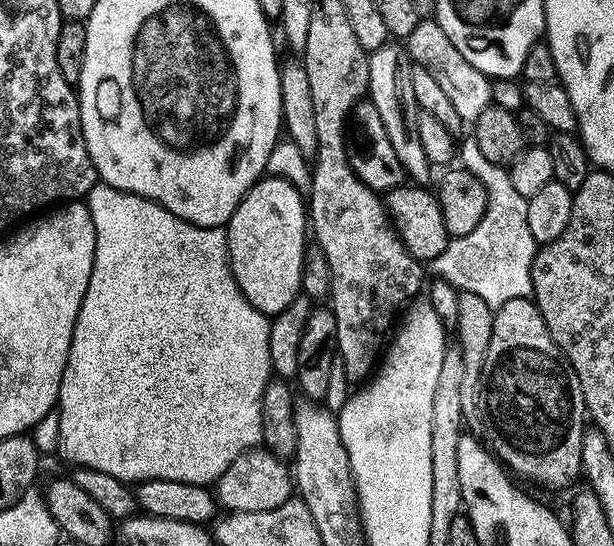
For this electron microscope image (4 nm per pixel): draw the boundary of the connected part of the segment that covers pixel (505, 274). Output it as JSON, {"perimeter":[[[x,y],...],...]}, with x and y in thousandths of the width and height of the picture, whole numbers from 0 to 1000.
{"perimeter":[[[769,247],[751,255],[746,289],[751,302],[792,341],[792,390],[765,429],[731,438],[720,465],[697,480],[697,498],[702,507],[733,516],[744,533],[775,538],[806,568],[819,553],[862,544],[866,537],[866,484],[876,449],[857,401],[860,364],[839,348],[819,302],[787,288]]]}

